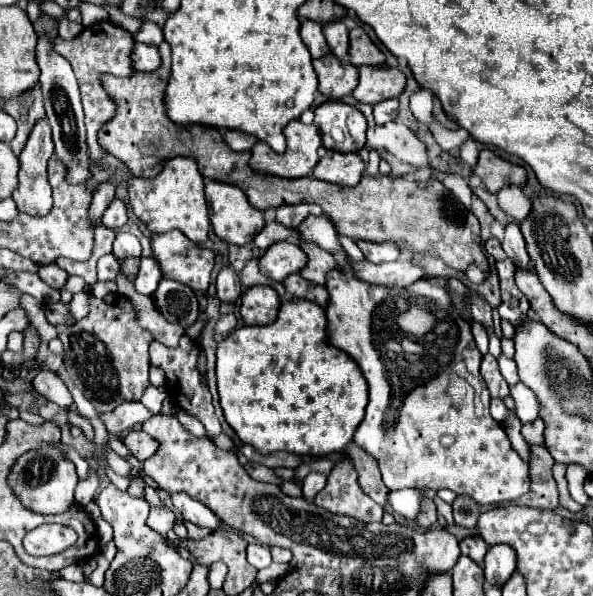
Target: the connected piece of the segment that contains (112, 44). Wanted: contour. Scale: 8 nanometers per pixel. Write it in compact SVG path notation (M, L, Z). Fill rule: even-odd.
M101 21L101 23L95 23L91 27L85 27L71 41L65 41L61 37L55 39L55 47L53 49L71 63L71 67L75 71L75 77L79 81L83 109L85 109L87 145L89 145L89 151L91 151L91 159L95 163L101 163L105 159L105 149L97 143L97 133L101 131L101 127L105 123L109 123L115 117L115 109L117 109L113 97L101 85L101 75L109 73L109 75L115 75L115 77L131 77L135 73L133 63L131 63L133 45L135 45L135 39L131 37L131 33L125 31L123 27L113 25L111 21Z

